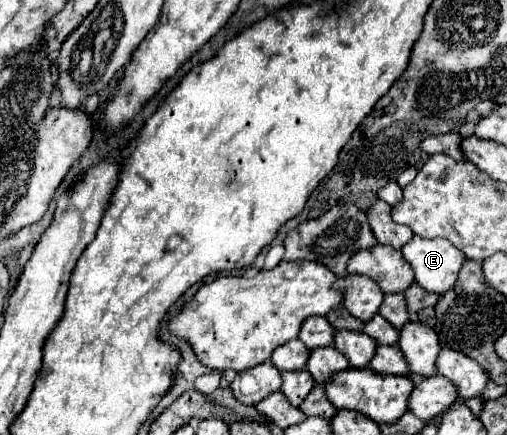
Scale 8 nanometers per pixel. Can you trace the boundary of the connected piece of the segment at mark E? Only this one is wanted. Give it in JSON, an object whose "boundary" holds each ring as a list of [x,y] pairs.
{"boundary":[[[413,236],[409,240],[409,244],[403,246],[401,254],[411,264],[413,272],[415,272],[415,282],[421,288],[425,288],[429,292],[435,292],[435,294],[445,294],[449,288],[453,288],[453,284],[457,282],[459,270],[461,270],[463,262],[465,262],[465,256],[453,244],[449,244],[449,240],[445,240],[445,238],[427,240],[427,238]]]}

